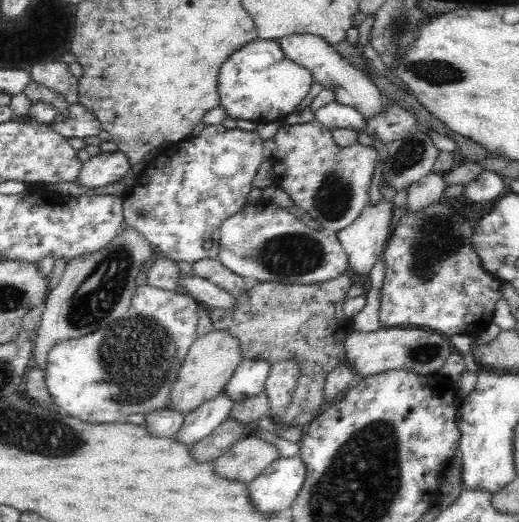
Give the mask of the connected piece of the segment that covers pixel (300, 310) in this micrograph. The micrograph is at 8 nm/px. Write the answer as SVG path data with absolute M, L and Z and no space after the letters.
M345 271L336 278L307 285L285 284L273 281L259 282L245 293L235 297L235 305L227 311L211 308L211 330L227 330L239 338L243 359L261 358L270 364L293 358L299 364L297 385L285 413L280 417L283 426L306 426L321 414L323 405L323 389L327 374L342 361L345 352L345 337L353 331L352 318L343 314L345 296L351 286L356 283L352 272Z

